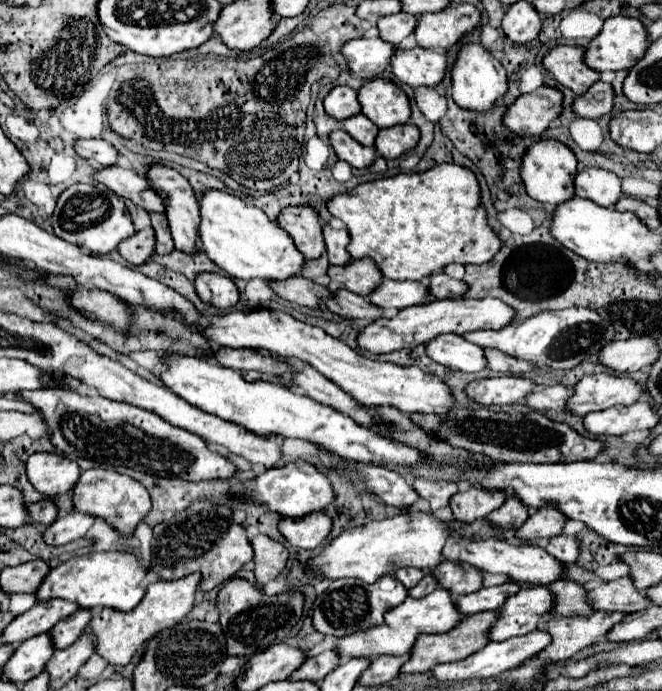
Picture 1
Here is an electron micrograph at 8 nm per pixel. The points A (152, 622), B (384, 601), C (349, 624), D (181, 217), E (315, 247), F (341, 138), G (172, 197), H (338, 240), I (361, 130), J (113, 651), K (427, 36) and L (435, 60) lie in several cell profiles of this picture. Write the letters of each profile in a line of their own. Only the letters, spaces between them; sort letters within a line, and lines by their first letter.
A J
B C
D G
E
F
H
I
K
L

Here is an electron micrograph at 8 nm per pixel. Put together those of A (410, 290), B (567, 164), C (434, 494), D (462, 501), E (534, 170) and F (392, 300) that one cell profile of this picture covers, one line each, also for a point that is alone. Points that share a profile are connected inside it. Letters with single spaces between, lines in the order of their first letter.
A F
B E
C
D

